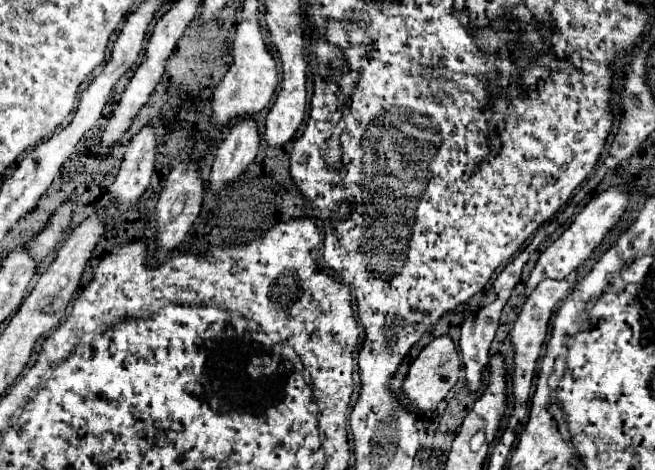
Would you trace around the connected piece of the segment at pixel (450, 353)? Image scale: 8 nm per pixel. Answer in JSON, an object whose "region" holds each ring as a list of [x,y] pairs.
{"region":[[[438,337],[430,345],[426,345],[420,351],[420,355],[414,359],[408,375],[404,377],[402,389],[406,397],[416,405],[416,409],[426,413],[434,409],[446,397],[446,393],[454,387],[454,383],[458,381],[458,371],[460,371],[460,353],[456,345],[452,343],[450,337]]]}

